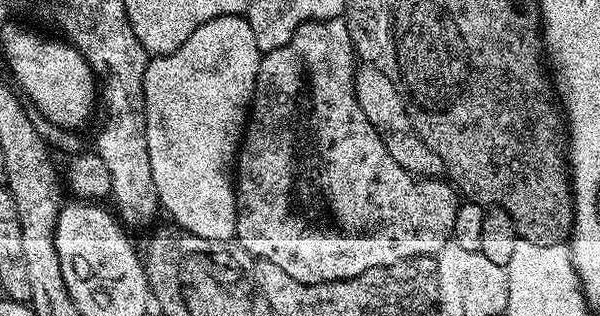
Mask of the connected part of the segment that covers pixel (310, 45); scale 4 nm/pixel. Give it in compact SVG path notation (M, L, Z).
M344 16L303 23L295 31L295 35L291 35L286 45L264 54L259 63L253 104L235 162L236 244L240 245L250 257L275 263L275 267L279 267L279 271L287 271L291 279L299 279L299 283L308 285L346 281L355 275L363 275L363 271L400 266L400 261L409 261L412 257L432 258L444 245L450 244L455 227L455 215L459 204L458 190L445 179L415 177L403 167L399 167L395 159L391 159L391 151L387 151L383 139L379 139L375 127L371 127L371 119L367 119L367 115L363 115L363 107L359 107L359 99L355 95L353 82L355 72L353 61L355 62L355 50L351 31L347 27Z

